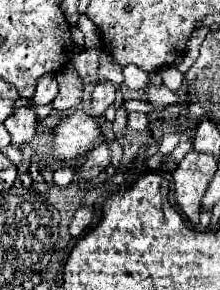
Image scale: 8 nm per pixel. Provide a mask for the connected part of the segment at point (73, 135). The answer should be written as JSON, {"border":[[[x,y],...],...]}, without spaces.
{"border":[[[75,110],[63,122],[55,126],[53,154],[61,160],[73,160],[87,154],[87,148],[101,136],[101,124],[97,118],[83,110]]]}

